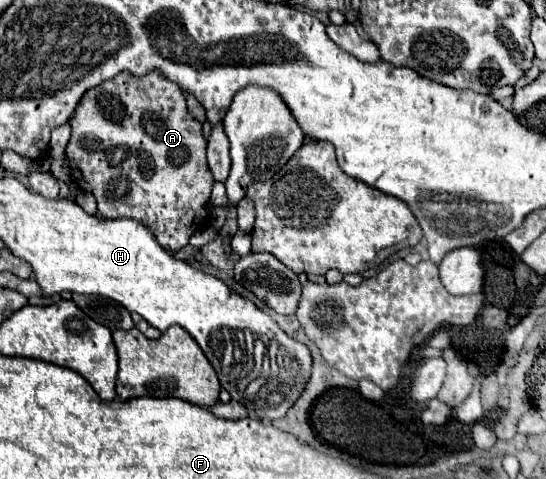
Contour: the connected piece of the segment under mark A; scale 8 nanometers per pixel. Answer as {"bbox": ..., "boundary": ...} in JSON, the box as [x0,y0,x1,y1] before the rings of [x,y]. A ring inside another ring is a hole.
{"bbox":[66,70,214,252],"boundary":[[[156,70],[146,76],[120,72],[82,96],[72,116],[72,136],[66,146],[66,158],[74,170],[74,178],[82,178],[82,170],[86,168],[86,190],[94,194],[100,216],[134,218],[152,230],[162,248],[176,252],[188,246],[214,186],[214,176],[206,162],[206,142],[202,122],[190,116],[186,96],[176,82]]]}

